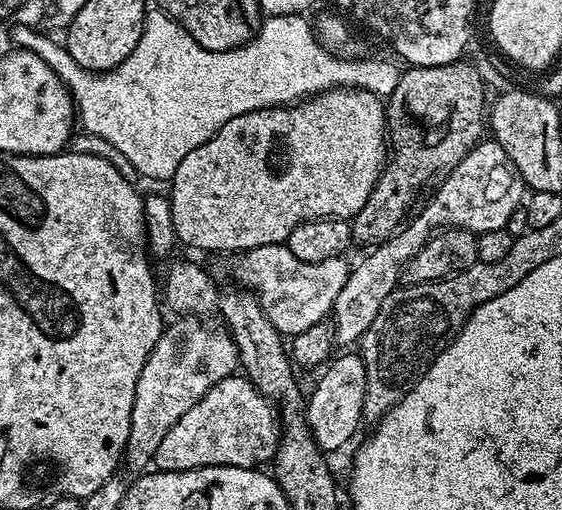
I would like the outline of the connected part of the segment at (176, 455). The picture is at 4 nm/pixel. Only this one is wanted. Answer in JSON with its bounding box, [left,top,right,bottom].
[152,376,281,471]

